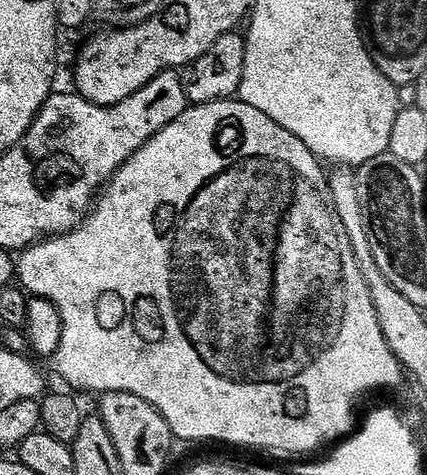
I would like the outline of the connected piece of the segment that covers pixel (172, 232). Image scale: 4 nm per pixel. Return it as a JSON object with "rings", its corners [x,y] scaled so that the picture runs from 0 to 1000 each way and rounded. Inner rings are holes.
{"rings":[[[541,208],[541,211],[534,211],[534,213],[508,213],[508,215],[506,215],[506,217],[487,217],[487,219],[485,219],[485,221],[445,221],[445,223],[443,223],[443,225],[438,225],[438,229],[433,229],[433,232],[431,232],[431,236],[429,236],[429,238],[424,238],[424,240],[422,240],[422,242],[419,242],[419,244],[417,244],[417,246],[415,246],[415,248],[412,248],[412,251],[410,251],[410,255],[405,255],[405,257],[403,257],[403,259],[393,259],[393,267],[384,267],[384,269],[382,269],[382,272],[379,272],[379,274],[377,274],[377,276],[372,276],[372,280],[368,280],[368,282],[365,282],[365,284],[363,284],[363,288],[356,288],[356,291],[351,291],[351,295],[349,295],[349,297],[344,297],[344,301],[342,301],[342,305],[340,305],[340,307],[337,307],[337,309],[328,309],[328,314],[326,314],[326,316],[323,316],[323,318],[319,318],[319,320],[316,320],[316,322],[311,322],[311,326],[309,326],[309,328],[307,328],[307,331],[304,331],[304,333],[302,333],[302,335],[300,335],[300,337],[297,337],[297,339],[293,339],[293,341],[290,341],[290,345],[288,345],[288,347],[283,347],[283,352],[279,352],[279,356],[276,356],[276,358],[272,358],[272,362],[269,362],[269,364],[267,364],[267,368],[265,368],[265,373],[260,373],[260,375],[258,375],[258,379],[255,379],[255,381],[251,381],[251,383],[248,383],[248,387],[246,387],[246,392],[244,392],[244,404],[241,404],[241,406],[239,406],[239,408],[237,408],[237,413],[232,413],[232,415],[230,415],[230,417],[227,417],[227,423],[225,423],[225,429],[222,429],[222,432],[220,432],[220,434],[218,434],[218,438],[213,438],[213,442],[211,442],[211,446],[208,446],[208,451],[206,451],[206,455],[204,455],[204,459],[201,459],[201,463],[199,463],[199,465],[194,465],[194,467],[192,467],[192,472],[190,472],[190,474],[185,474],[185,476],[183,476],[183,480],[180,480],[180,482],[173,482],[173,484],[171,484],[171,486],[169,486],[169,488],[164,488],[164,491],[138,491],[138,493],[136,493],[136,497],[133,497],[133,499],[110,499],[110,501],[108,501],[108,505],[103,505],[103,507],[91,507],[91,509],[89,509],[89,514],[87,514],[87,516],[75,516],[75,518],[70,518],[70,522],[66,522],[66,524],[54,524],[54,526],[49,526],[49,531],[44,531],[44,533],[42,533],[42,535],[40,535],[40,541],[37,541],[37,592],[40,592],[40,598],[42,598],[42,600],[44,600],[44,602],[49,602],[49,606],[52,606],[52,608],[54,608],[54,611],[59,611],[59,615],[61,615],[61,617],[63,617],[63,619],[68,619],[68,623],[70,623],[70,625],[101,625],[101,627],[103,627],[103,629],[112,629],[112,632],[115,632],[115,634],[117,634],[117,636],[119,636],[119,638],[124,638],[124,640],[126,640],[126,644],[129,644],[129,646],[131,646],[131,655],[133,655],[133,657],[136,657],[136,661],[138,661],[138,663],[141,663],[141,672],[143,672],[143,674],[145,674],[145,703],[143,703],[143,705],[141,705],[141,726],[138,726],[138,731],[136,731],[136,737],[133,737],[133,739],[131,739],[131,741],[126,741],[126,749],[124,749],[124,754],[122,754],[122,760],[124,760],[124,766],[126,766],[126,764],[131,764],[131,766],[136,766],[136,785],[138,785],[138,789],[141,789],[141,792],[145,792],[145,794],[148,794],[148,798],[150,798],[150,800],[155,800],[155,802],[157,802],[157,806],[159,806],[159,808],[164,808],[164,811],[166,811],[166,815],[169,815],[169,817],[173,817],[173,819],[185,819],[185,823],[187,823],[187,825],[192,825],[192,827],[220,827],[220,829],[218,829],[218,832],[237,832],[237,829],[241,829],[241,827],[297,827],[297,829],[300,829],[300,832],[319,832],[319,834],[321,834],[321,836],[326,836],[326,840],[330,840],[330,842],[333,842],[333,844],[335,844],[335,846],[337,846],[337,848],[347,848],[347,851],[349,851],[349,853],[354,853],[354,857],[356,857],[356,859],[361,859],[361,861],[363,861],[363,865],[365,865],[365,867],[368,867],[368,869],[370,869],[370,872],[372,872],[372,874],[375,874],[375,876],[377,876],[377,878],[379,878],[379,880],[384,880],[384,884],[389,884],[389,888],[391,888],[391,891],[393,891],[393,899],[396,899],[396,901],[398,901],[398,909],[400,909],[400,914],[405,914],[405,918],[407,918],[407,920],[410,920],[410,922],[417,922],[417,920],[429,920],[429,924],[431,924],[431,926],[436,926],[436,928],[532,928],[532,933],[534,933],[534,935],[539,935],[539,937],[578,937],[578,941],[581,941],[581,943],[585,943],[585,945],[614,945],[614,943],[623,943],[623,945],[625,945],[625,949],[628,949],[628,952],[632,952],[632,954],[717,954],[717,956],[707,956],[707,958],[726,958],[726,956],[733,956],[733,954],[735,954],[735,952],[738,952],[738,949],[745,949],[745,947],[735,947],[735,949],[733,949],[733,945],[745,945],[745,943],[749,943],[749,941],[752,941],[752,937],[754,937],[754,935],[759,935],[759,933],[761,933],[761,928],[773,928],[773,931],[770,931],[770,933],[792,933],[792,931],[799,931],[799,928],[801,928],[801,926],[803,926],[803,924],[808,924],[808,922],[813,922],[813,920],[817,920],[817,918],[822,918],[822,914],[827,914],[827,909],[829,909],[829,905],[831,905],[831,901],[834,901],[834,897],[829,897],[829,893],[824,893],[824,891],[822,891],[822,888],[820,888],[820,884],[817,884],[817,882],[815,882],[815,880],[813,880],[813,876],[815,876],[815,874],[817,874],[817,869],[820,869],[820,867],[824,867],[824,863],[827,863],[827,861],[834,861],[834,859],[841,859],[841,853],[843,853],[843,846],[845,846],[845,844],[838,844],[838,842],[843,842],[843,840],[845,840],[845,836],[848,836],[848,834],[852,834],[852,832],[855,832],[855,827],[876,827],[876,825],[881,825],[881,823],[883,823],[883,819],[923,819],[923,817],[927,817],[927,815],[930,815],[930,811],[932,811],[932,808],[937,808],[937,806],[939,806],[939,802],[941,802],[941,794],[944,794],[944,796],[946,796],[946,779],[944,779],[944,775],[941,775],[941,766],[939,766],[939,764],[934,764],[934,762],[932,762],[932,758],[930,758],[930,756],[927,756],[927,747],[925,747],[925,745],[923,745],[923,743],[920,743],[920,739],[918,739],[918,737],[916,737],[916,735],[913,735],[913,733],[911,733],[911,731],[909,731],[909,722],[906,722],[906,720],[904,720],[904,716],[902,716],[902,714],[899,714],[899,709],[897,709],[897,705],[895,705],[895,699],[892,699],[892,697],[890,697],[890,684],[888,684],[888,680],[885,680],[885,674],[883,674],[883,672],[881,672],[881,659],[878,659],[878,655],[876,655],[876,648],[874,648],[874,646],[871,646],[871,634],[869,634],[869,629],[867,629],[867,617],[864,617],[864,615],[862,615],[862,613],[859,613],[859,604],[857,604],[857,596],[855,596],[855,585],[852,585],[852,575],[850,575],[850,568],[845,568],[845,571],[843,571],[843,568],[838,568],[838,554],[836,554],[836,549],[834,549],[834,547],[831,547],[831,545],[829,545],[829,537],[827,537],[827,533],[824,533],[824,531],[829,531],[829,528],[827,528],[827,526],[824,526],[824,518],[822,518],[822,512],[820,512],[820,505],[817,505],[817,503],[815,503],[815,501],[813,501],[813,499],[810,499],[810,488],[808,488],[808,486],[806,486],[806,478],[803,478],[803,476],[801,476],[801,472],[799,472],[799,469],[796,469],[796,461],[794,461],[794,459],[792,459],[792,455],[789,455],[789,453],[787,453],[787,444],[785,444],[785,442],[782,442],[782,429],[780,429],[780,427],[775,427],[775,425],[773,425],[773,400],[770,400],[770,396],[768,396],[768,373],[766,373],[766,366],[763,366],[763,364],[761,364],[761,362],[759,362],[759,356],[756,356],[756,364],[754,364],[754,354],[759,354],[759,347],[756,347],[756,341],[754,341],[754,339],[752,339],[752,337],[747,337],[747,333],[742,333],[742,331],[738,331],[738,326],[735,326],[735,322],[733,322],[733,320],[731,320],[731,318],[721,318],[721,309],[712,309],[712,301],[703,301],[703,293],[693,293],[693,284],[684,284],[684,276],[665,276],[665,267],[656,267],[656,265],[653,265],[653,263],[649,263],[649,261],[646,261],[646,259],[637,259],[637,251],[628,251],[628,242],[618,242],[618,234],[600,234],[600,225],[581,225],[581,217],[571,217],[571,215],[569,215],[569,213],[560,213],[560,211],[555,211],[555,208]]]}

